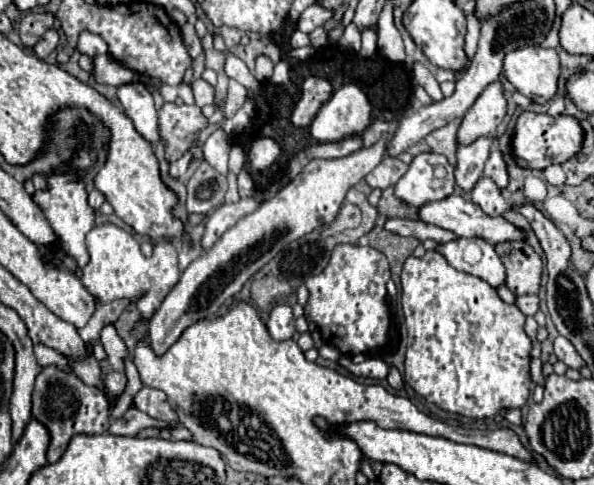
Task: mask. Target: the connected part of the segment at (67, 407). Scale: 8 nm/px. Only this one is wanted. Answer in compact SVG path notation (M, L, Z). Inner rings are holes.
M45 366L35 380L33 390L33 418L49 432L47 462L57 462L75 434L105 434L109 430L109 402L97 386L83 384L71 370Z

